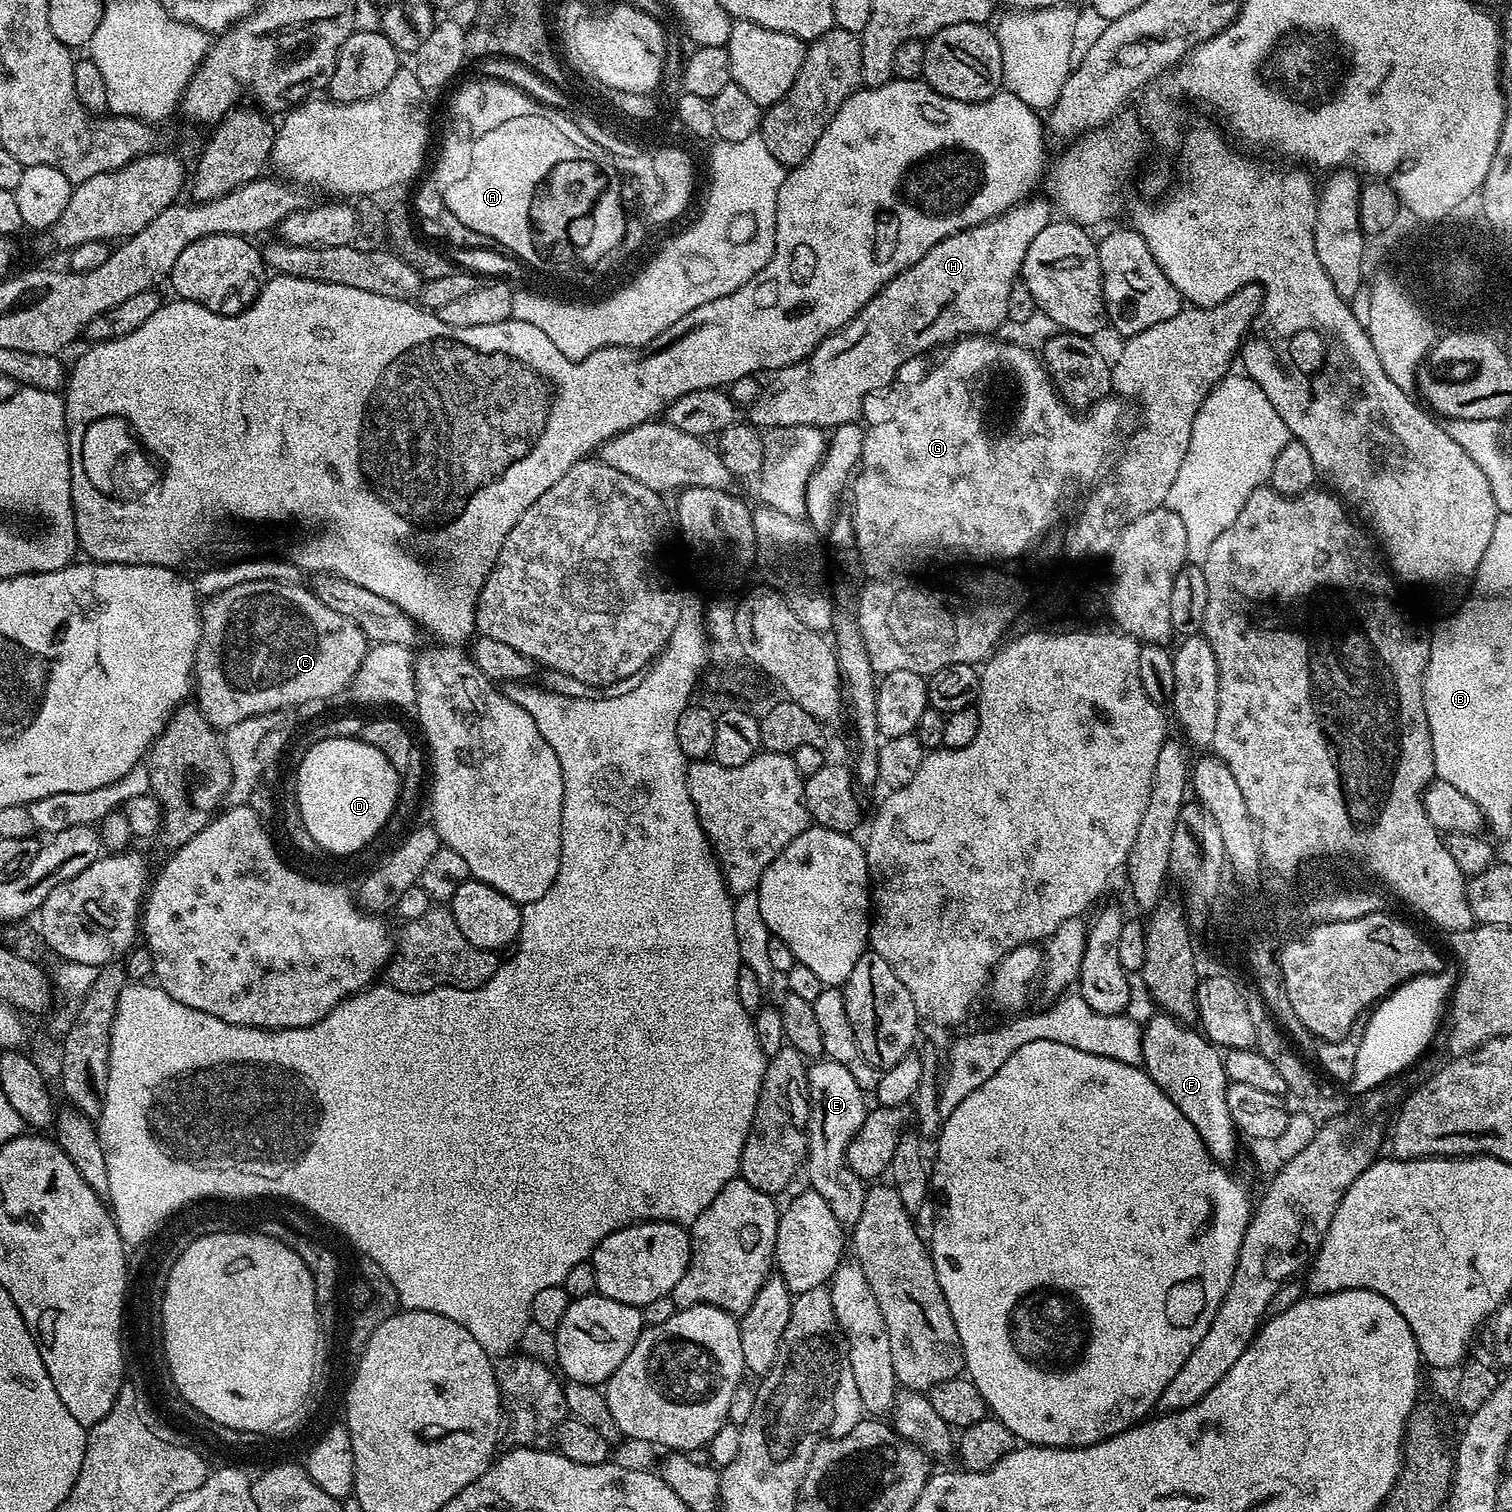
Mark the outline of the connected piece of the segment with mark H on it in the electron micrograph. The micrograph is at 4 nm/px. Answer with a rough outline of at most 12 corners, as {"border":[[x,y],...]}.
{"border":[[1047,199],[947,236],[804,360],[747,423],[861,419],[907,360],[995,333]]}

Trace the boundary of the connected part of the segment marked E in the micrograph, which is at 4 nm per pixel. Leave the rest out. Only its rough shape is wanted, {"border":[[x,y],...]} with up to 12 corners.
{"border":[[808,1069],[806,1173],[840,1227],[862,1215],[848,1143],[866,1115],[850,1070]]}

